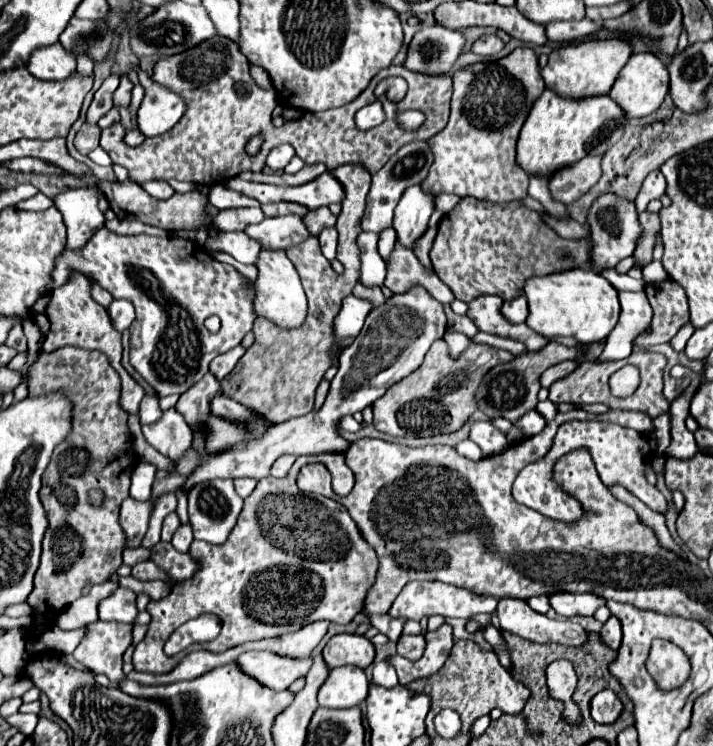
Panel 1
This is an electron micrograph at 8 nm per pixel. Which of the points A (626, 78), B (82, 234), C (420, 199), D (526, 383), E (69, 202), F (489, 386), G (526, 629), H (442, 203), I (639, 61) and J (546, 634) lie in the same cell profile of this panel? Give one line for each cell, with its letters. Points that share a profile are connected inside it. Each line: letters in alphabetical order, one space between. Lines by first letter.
A I
B E
C
D F
G J
H

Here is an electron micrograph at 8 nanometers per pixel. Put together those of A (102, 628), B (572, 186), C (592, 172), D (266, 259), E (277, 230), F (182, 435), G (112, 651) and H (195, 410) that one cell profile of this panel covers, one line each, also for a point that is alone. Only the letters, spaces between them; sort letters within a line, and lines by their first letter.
A G
B C
D
E
F
H

